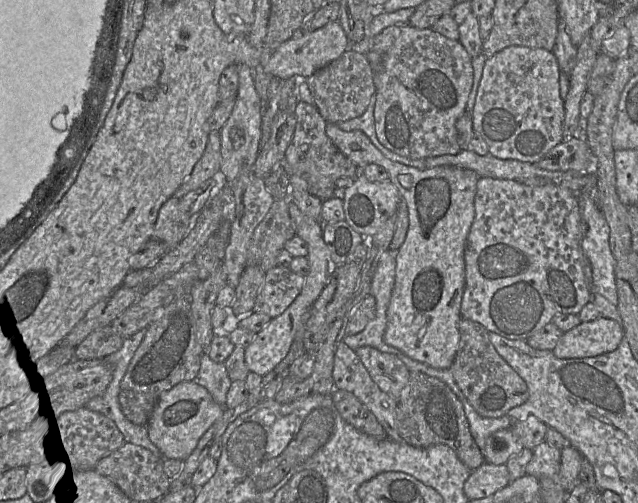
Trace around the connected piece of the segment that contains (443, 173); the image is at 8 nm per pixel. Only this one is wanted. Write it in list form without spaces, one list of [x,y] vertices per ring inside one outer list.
[[[327,123],[326,133],[334,145],[358,167],[377,164],[387,170],[389,180],[398,189],[407,206],[409,227],[406,238],[397,251],[395,284],[387,309],[387,325],[384,342],[402,351],[408,357],[438,369],[452,366],[458,349],[460,335],[458,323],[465,288],[464,252],[467,237],[475,218],[474,200],[479,175],[458,166],[436,166],[417,169],[388,159],[360,130],[344,131],[333,123]]]

